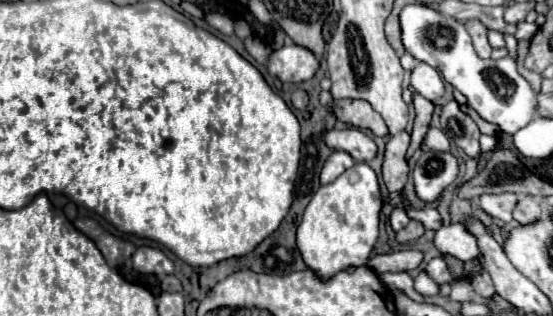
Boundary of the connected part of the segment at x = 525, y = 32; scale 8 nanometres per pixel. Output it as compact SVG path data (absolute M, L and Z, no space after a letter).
M517 22L517 32L515 32L515 38L517 40L531 40L533 34L537 32L537 26L535 24L529 24L529 22Z

